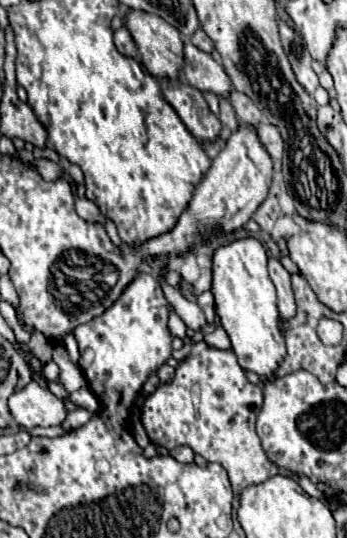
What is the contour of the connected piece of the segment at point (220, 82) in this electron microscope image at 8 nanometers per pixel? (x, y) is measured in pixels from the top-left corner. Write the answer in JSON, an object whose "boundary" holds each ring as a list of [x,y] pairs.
{"boundary":[[[185,39],[185,65],[181,67],[181,75],[189,81],[189,85],[197,87],[199,91],[211,91],[229,97],[231,81],[225,73],[225,69],[205,51],[197,49],[193,43],[187,43]]]}

